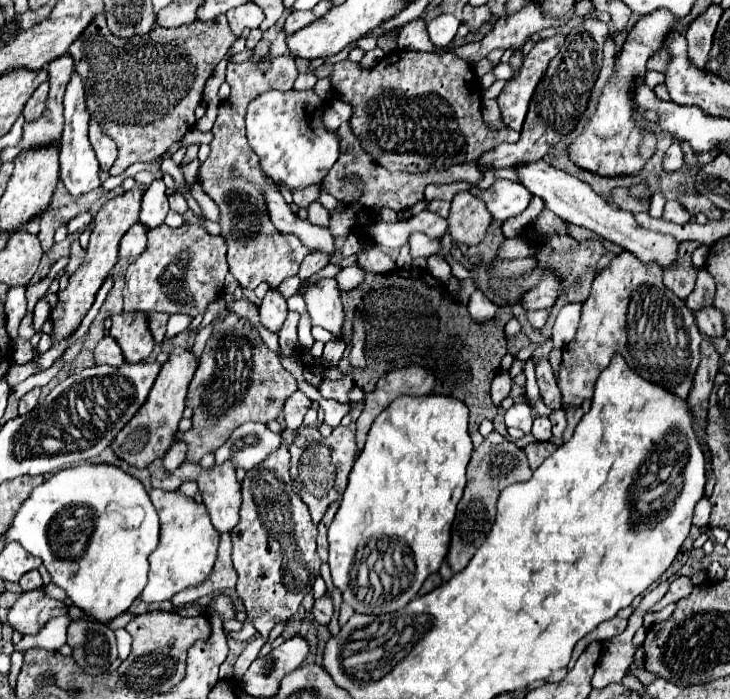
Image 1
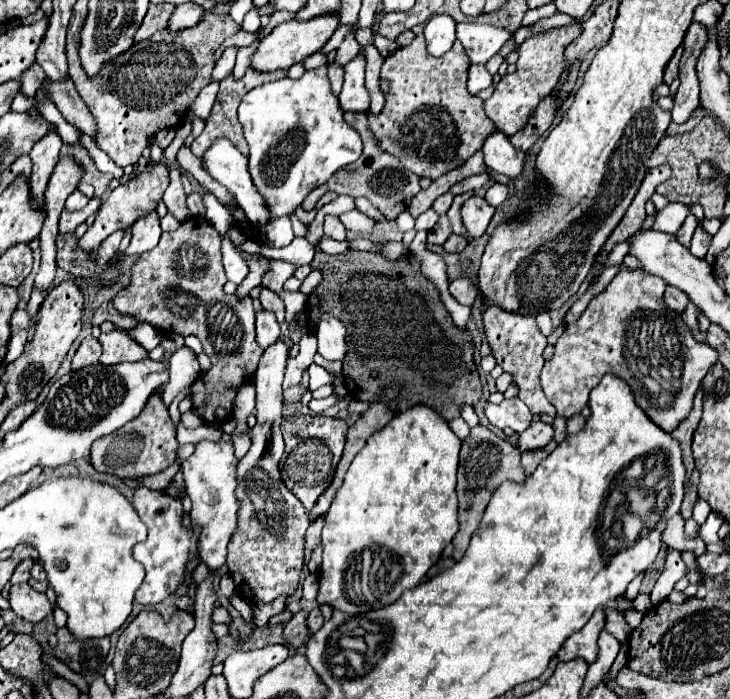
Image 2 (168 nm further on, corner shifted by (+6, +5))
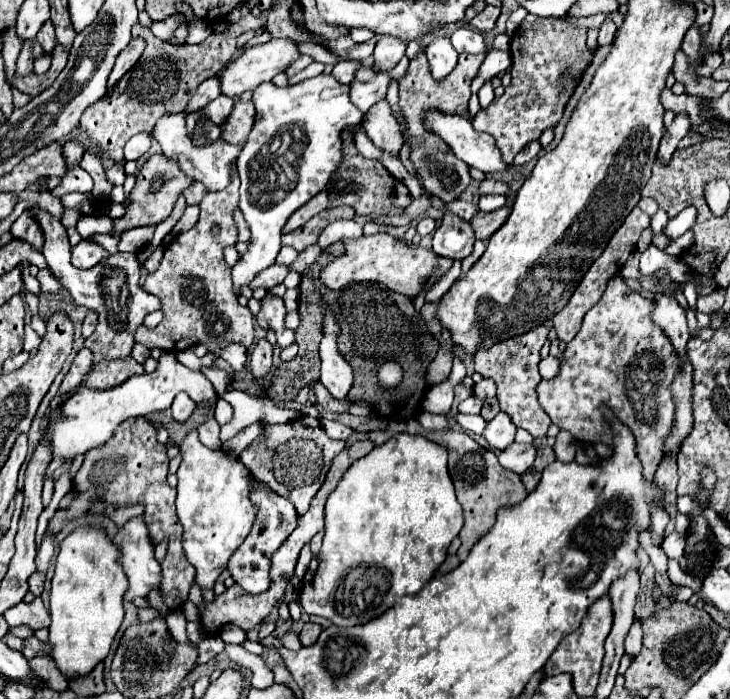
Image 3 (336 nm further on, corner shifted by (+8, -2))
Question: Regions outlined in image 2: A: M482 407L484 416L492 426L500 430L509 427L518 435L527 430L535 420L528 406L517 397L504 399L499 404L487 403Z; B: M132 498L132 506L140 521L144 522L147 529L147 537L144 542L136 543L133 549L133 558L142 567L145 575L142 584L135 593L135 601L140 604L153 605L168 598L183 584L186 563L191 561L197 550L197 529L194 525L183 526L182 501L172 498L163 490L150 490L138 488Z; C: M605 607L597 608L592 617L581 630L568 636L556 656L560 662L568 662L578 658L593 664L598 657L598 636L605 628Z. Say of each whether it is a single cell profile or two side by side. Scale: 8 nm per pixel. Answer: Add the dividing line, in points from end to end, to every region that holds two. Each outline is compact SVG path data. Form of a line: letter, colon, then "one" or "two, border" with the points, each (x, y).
A: one
B: one
C: one

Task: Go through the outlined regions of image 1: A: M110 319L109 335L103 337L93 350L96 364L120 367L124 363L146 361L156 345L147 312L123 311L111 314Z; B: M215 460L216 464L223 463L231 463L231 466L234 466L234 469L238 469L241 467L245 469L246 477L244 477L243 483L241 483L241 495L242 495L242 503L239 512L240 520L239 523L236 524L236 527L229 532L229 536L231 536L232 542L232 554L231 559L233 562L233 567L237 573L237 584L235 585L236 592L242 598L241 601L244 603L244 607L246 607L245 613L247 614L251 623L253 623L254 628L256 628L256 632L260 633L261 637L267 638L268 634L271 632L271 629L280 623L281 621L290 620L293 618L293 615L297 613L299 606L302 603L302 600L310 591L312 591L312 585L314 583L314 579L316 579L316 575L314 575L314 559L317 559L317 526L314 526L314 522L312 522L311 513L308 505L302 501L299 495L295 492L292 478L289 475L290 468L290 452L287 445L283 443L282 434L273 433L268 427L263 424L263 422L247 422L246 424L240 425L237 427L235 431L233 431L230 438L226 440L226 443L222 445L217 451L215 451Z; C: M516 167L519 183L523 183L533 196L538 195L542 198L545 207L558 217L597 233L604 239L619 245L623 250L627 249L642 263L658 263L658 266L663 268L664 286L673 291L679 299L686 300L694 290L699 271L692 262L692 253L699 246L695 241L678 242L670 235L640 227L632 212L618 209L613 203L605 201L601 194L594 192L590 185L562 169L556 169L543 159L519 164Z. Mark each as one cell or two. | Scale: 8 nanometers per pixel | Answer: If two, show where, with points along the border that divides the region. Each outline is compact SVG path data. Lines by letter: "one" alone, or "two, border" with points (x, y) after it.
A: two, border (109, 335), (111, 334), (117, 340), (126, 362)
B: two, border (283, 443), (276, 451), (247, 471)
C: two, border (679, 242), (676, 249), (676, 258), (663, 268)

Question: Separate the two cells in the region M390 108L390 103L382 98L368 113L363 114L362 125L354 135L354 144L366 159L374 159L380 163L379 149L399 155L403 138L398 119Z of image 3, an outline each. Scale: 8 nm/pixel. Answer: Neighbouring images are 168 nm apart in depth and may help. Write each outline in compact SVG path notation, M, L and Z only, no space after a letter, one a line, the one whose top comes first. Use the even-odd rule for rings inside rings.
M386 98L377 101L368 113L363 114L361 126L373 145L398 156L403 146L403 138L398 119L394 117L390 108Z
M360 126L359 130L355 132L354 136L354 144L356 145L357 151L359 151L361 155L364 155L366 159L374 159L375 161L378 161L380 163L381 152L379 152L379 149L375 145L373 145L370 137L364 134L362 126Z

